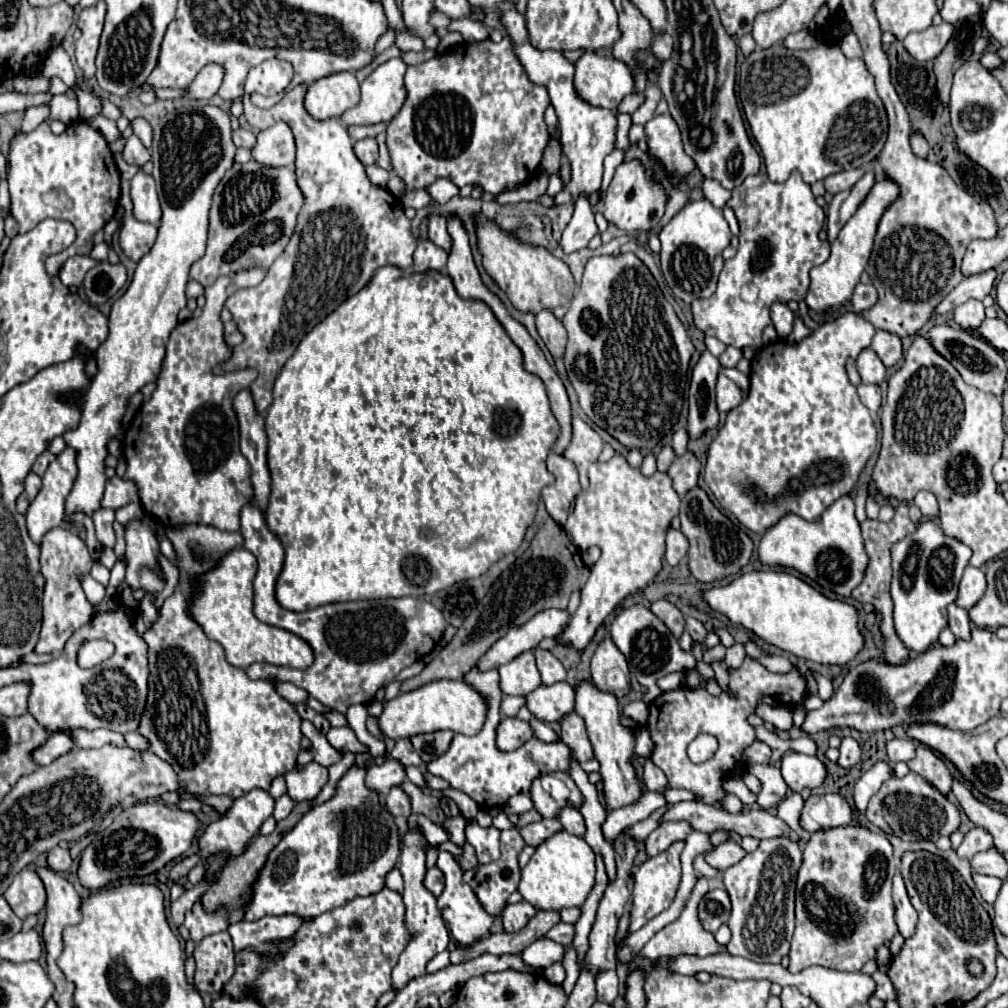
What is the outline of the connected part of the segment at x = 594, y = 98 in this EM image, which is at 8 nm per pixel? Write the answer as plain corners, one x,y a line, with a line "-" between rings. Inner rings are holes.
585,52
575,64
575,90
593,106
615,112
633,88
635,80
631,70
617,58

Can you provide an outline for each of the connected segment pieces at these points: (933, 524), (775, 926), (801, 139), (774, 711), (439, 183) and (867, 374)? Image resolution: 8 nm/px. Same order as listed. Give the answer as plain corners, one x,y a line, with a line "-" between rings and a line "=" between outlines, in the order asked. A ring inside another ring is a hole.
921,520
917,530
897,542
893,554
893,620
901,642
921,654
933,646
943,628
947,628
947,606
957,600
961,574
971,558
971,550
959,540
943,534
937,520
=
771,838
761,840
755,852
725,870
723,884
733,904
729,918
731,940
725,946
729,954
771,964
779,964
789,954
795,928
795,880
801,858
801,846
797,842
789,838
=
819,46
813,50
757,48
745,58
739,76
739,98
751,132
761,148
767,176
773,182
785,182
793,170
799,170
807,184
827,178
829,174
859,168
873,162
887,138
887,114
877,96
873,76
861,58
849,60
839,46
=
757,706
755,710
763,720
771,722
777,730
789,730
793,728
791,710
787,706
=
441,178
430,185
426,191
436,203
445,204
459,193
459,188
450,180
=
865,348
857,356
857,370
859,370
859,376
861,376
863,384
881,384
885,380
885,374
887,374
883,362
869,348

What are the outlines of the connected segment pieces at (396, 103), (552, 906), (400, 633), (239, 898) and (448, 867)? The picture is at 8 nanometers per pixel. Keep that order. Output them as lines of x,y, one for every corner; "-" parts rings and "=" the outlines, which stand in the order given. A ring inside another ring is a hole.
391,58
385,64
377,66
363,82
361,82
361,100
357,106
345,110
345,114
341,114
341,122
351,126
351,124
359,124
359,126
367,126
367,124
379,124
385,122
389,124
393,120
393,116
397,114
397,110
403,106
405,102
405,86
403,86
403,76
405,76
405,62
401,58
=
557,832
537,846
529,864
521,872
519,892
537,910
561,910
583,906
585,898
595,886
595,854
587,842
569,832
=
251,498
251,502
247,502
241,510
241,536
243,536
243,548
247,548
255,558
257,558
257,576
253,580
253,590
255,590
255,598
253,598
253,614
257,616
257,620
283,628
283,630
291,630
295,636
299,636
301,640
305,640
313,654
315,660
309,668
305,670
285,670
285,668
271,668
271,664
267,662
259,662
259,664
251,664
245,672
249,674
249,678
253,680
287,680
293,682
295,686
303,688
309,692
309,696
317,698
323,706
345,714
347,708
351,704
369,704
379,688
385,688
403,668
411,666
413,662
421,660
423,656
427,656
437,642
443,636
443,630
447,626
441,610
437,610
431,602
419,600
419,598
397,598
397,600
365,600
365,602
337,602
337,604
325,604
325,606
317,606
313,610
305,610
305,612
291,612
285,610
277,604
275,600
275,582
277,582
277,574
281,572
283,566
283,546
277,540
277,536
267,528
263,512
259,510
259,506
255,504
255,498
=
309,800
309,802
297,802
295,808
293,808
293,812
291,812
285,820
279,820
279,822
277,822
277,828
275,828
269,836
257,834
255,838
251,838
249,844
245,846
245,850
243,850
239,856
233,856
233,860
229,860
229,862
223,866
221,876
217,878
217,882
213,882
213,886
211,886
211,888
207,890
207,894
203,896
203,900
201,900
203,906
205,906
207,910
215,910
215,908
219,908
219,906
225,906
227,912
229,912
229,922
231,922
231,924
243,920
245,906
247,906
249,900
251,900
251,886
255,884
259,870
261,870
263,864
265,864
267,854
279,844
279,840
283,838
283,834
289,832
289,830
301,820
301,816
303,816
309,808
311,808
311,800
=
439,852
437,868
445,874
445,890
437,898
437,908
439,908
439,912
441,912
441,916
443,916
445,924
447,924
447,928
451,930
453,940
459,944
459,948
469,948
469,946
473,946
473,934
487,934
489,932
489,928
491,928
491,916
477,902
477,896
473,894
471,886
461,880
463,872
461,872
459,864
455,862
453,854

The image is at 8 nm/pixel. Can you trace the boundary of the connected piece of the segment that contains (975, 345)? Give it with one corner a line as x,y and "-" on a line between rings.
937,324
931,330
927,330
923,334
923,338
933,346
933,350
937,350
937,354
941,354
943,358
947,358
957,372
961,374
961,378
985,392
991,392
995,396
1001,396
1005,390
1005,374
1007,374
1007,366
1005,360
1001,358
1001,354
989,346
981,336
971,334
969,330
959,330
959,328
951,328
949,324

